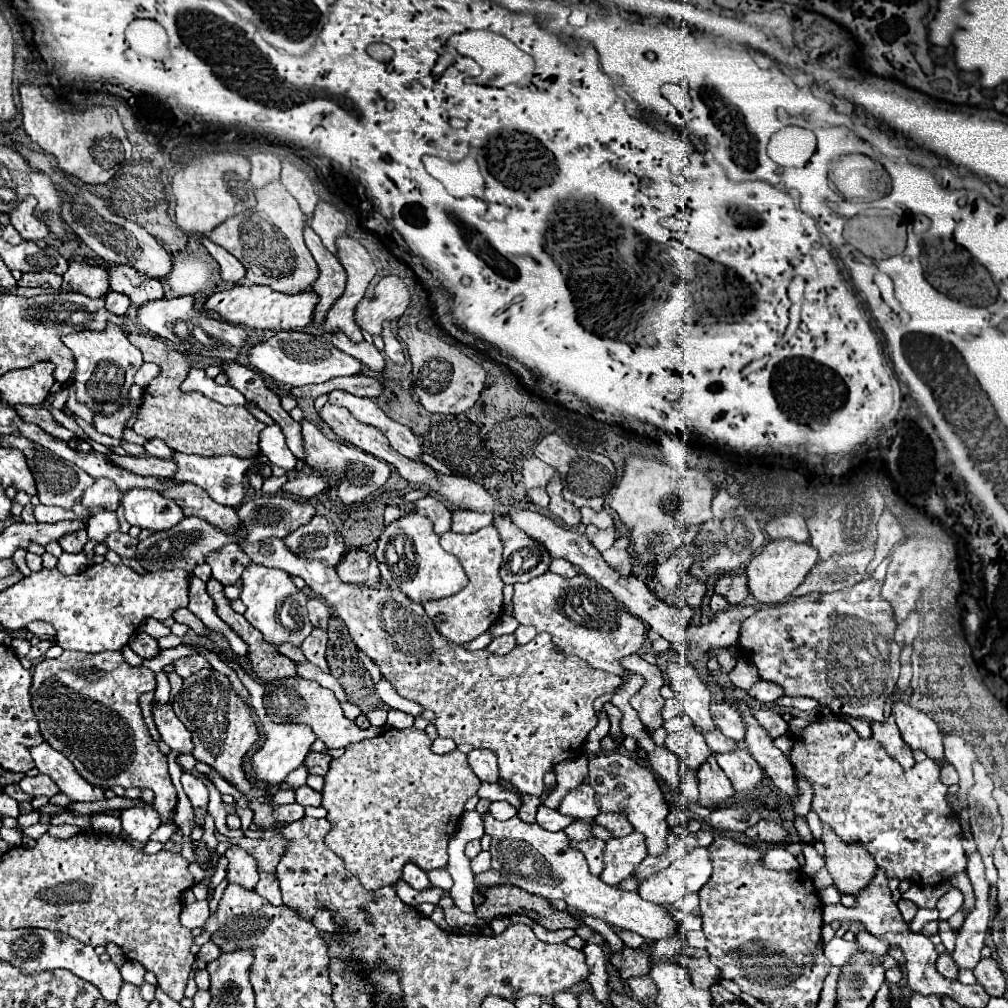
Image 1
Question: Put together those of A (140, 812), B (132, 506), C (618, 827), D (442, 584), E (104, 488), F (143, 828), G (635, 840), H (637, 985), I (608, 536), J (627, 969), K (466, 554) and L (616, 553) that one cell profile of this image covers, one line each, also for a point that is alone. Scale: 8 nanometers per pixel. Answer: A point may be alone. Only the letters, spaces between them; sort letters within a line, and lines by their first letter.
A F
B
C
D
E
G
H
I
J
K
L

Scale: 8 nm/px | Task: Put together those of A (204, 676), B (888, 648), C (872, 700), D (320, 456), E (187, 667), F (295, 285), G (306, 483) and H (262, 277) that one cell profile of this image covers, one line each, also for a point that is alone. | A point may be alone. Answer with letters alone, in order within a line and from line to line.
A
B C
D
E
F H
G

